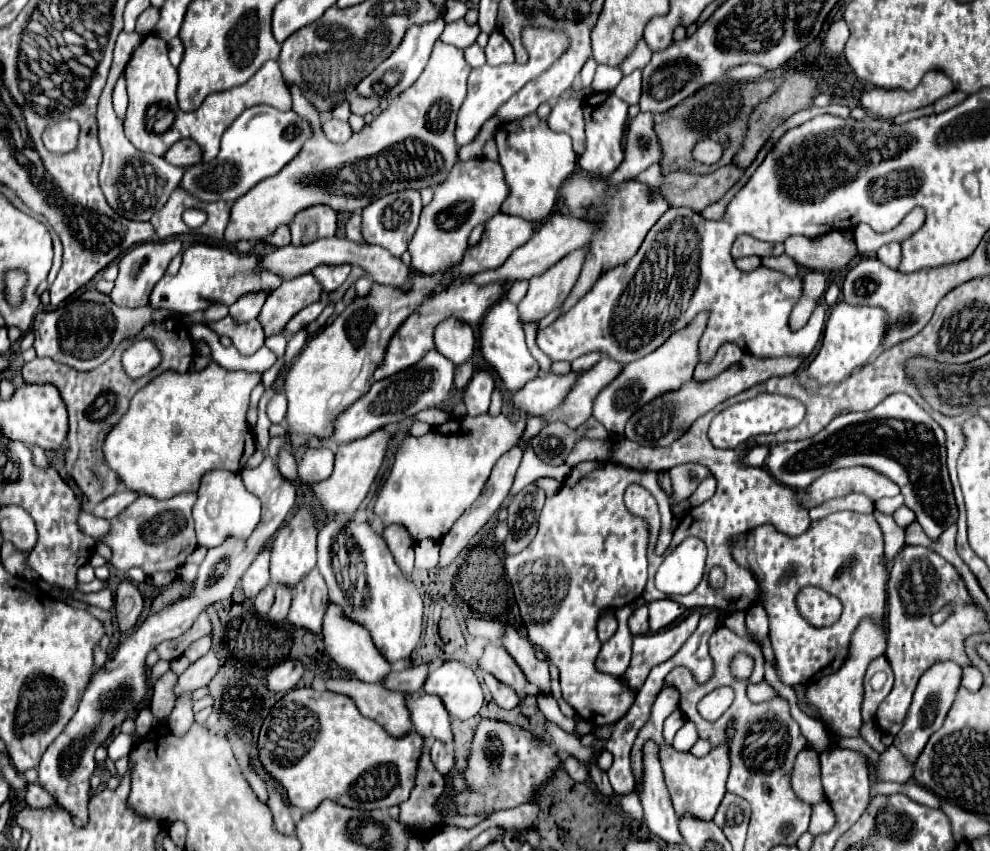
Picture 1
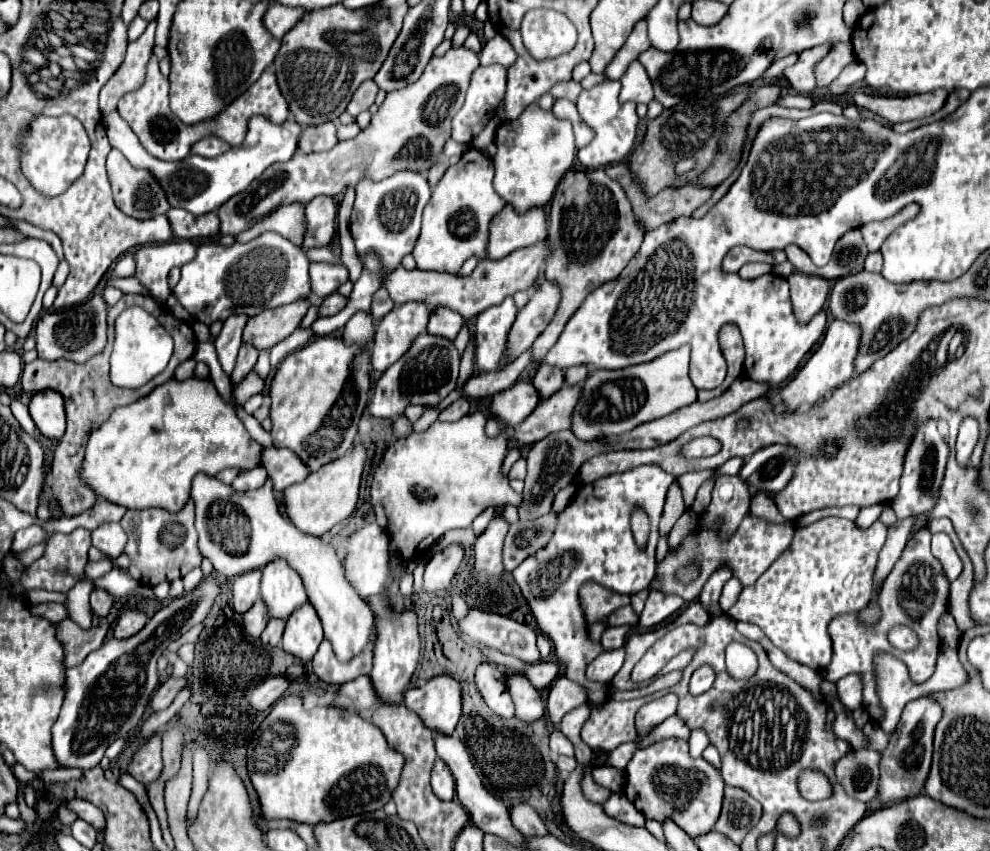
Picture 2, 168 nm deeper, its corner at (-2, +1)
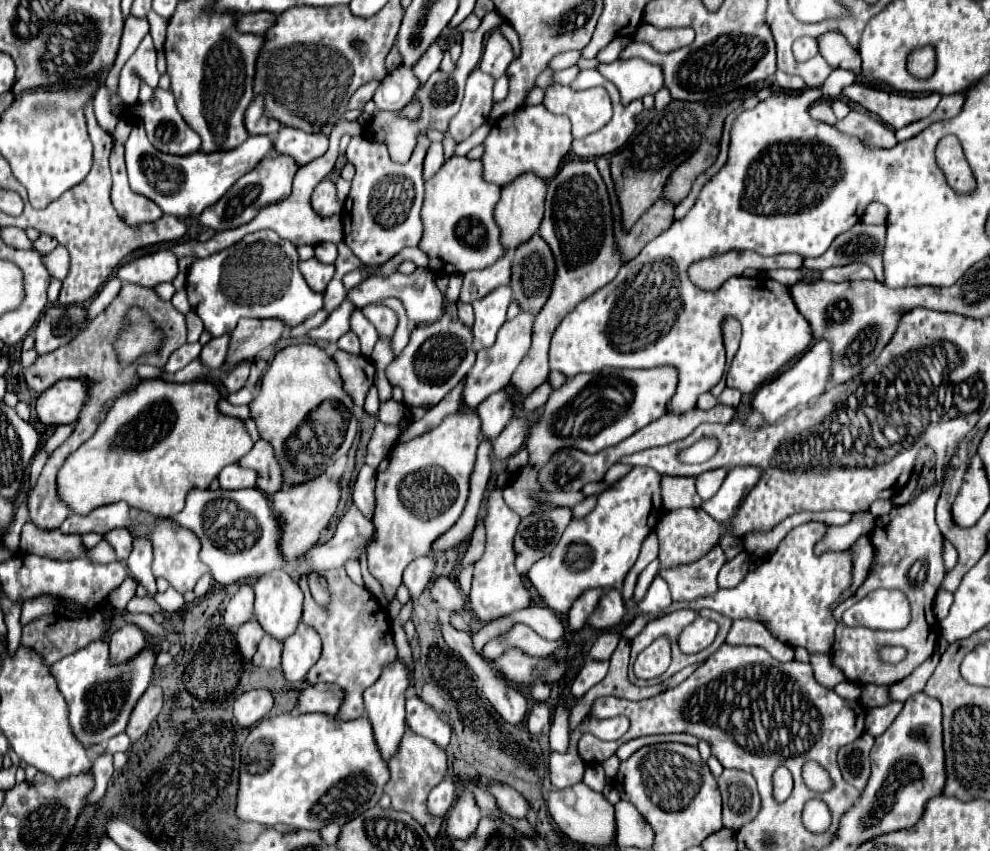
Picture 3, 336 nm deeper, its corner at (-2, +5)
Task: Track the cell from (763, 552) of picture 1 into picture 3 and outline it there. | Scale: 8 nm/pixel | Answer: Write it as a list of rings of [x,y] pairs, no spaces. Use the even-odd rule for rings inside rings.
[[[805,523],[795,527],[787,533],[787,537],[779,543],[775,555],[765,559],[753,573],[749,571],[737,587],[731,589],[719,589],[713,595],[699,597],[695,601],[681,601],[673,603],[667,609],[659,613],[641,613],[637,611],[635,617],[621,629],[621,635],[627,639],[633,639],[637,633],[643,631],[643,627],[663,615],[669,615],[679,609],[713,609],[719,611],[731,619],[759,619],[767,623],[767,629],[777,637],[779,641],[793,645],[793,647],[805,647],[809,653],[829,653],[835,637],[835,619],[829,611],[831,603],[839,599],[839,595],[851,585],[851,557],[849,551],[837,551],[837,553],[825,553],[817,557],[813,553],[813,547],[821,535],[825,535],[823,523]]]

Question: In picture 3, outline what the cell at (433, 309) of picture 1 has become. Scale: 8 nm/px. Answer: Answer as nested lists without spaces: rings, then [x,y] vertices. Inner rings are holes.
[[[373,303],[373,305],[363,307],[361,311],[375,325],[375,329],[381,337],[391,337],[393,335],[395,327],[397,327],[397,315],[389,307],[385,307],[381,303]]]

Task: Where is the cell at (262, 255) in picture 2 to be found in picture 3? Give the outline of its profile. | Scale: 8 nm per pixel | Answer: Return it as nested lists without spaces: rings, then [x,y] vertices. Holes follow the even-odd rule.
[[[257,231],[239,243],[193,263],[187,273],[187,295],[191,309],[201,317],[205,331],[213,337],[231,333],[241,317],[277,319],[287,329],[323,309],[323,293],[315,293],[297,267],[297,247],[279,239],[275,231]]]

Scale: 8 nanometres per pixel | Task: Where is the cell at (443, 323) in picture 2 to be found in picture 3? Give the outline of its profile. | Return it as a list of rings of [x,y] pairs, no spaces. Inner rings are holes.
[[[415,269],[411,275],[403,275],[403,273],[391,273],[391,275],[375,275],[375,277],[367,277],[363,279],[361,285],[357,285],[355,289],[351,289],[347,293],[347,299],[351,299],[355,303],[355,307],[365,307],[369,303],[381,303],[387,297],[397,297],[405,311],[409,321],[413,323],[433,323],[437,319],[441,319],[443,311],[441,311],[441,303],[443,303],[443,293],[437,289],[433,273],[429,269]]]

